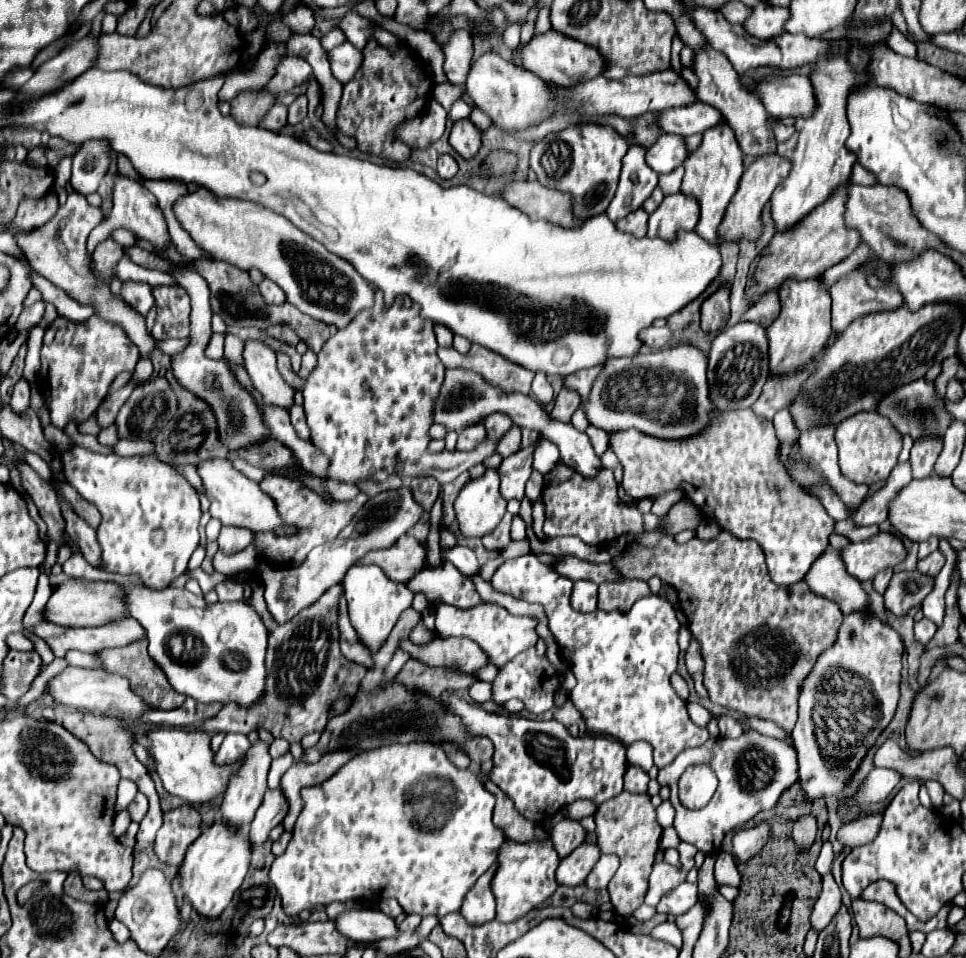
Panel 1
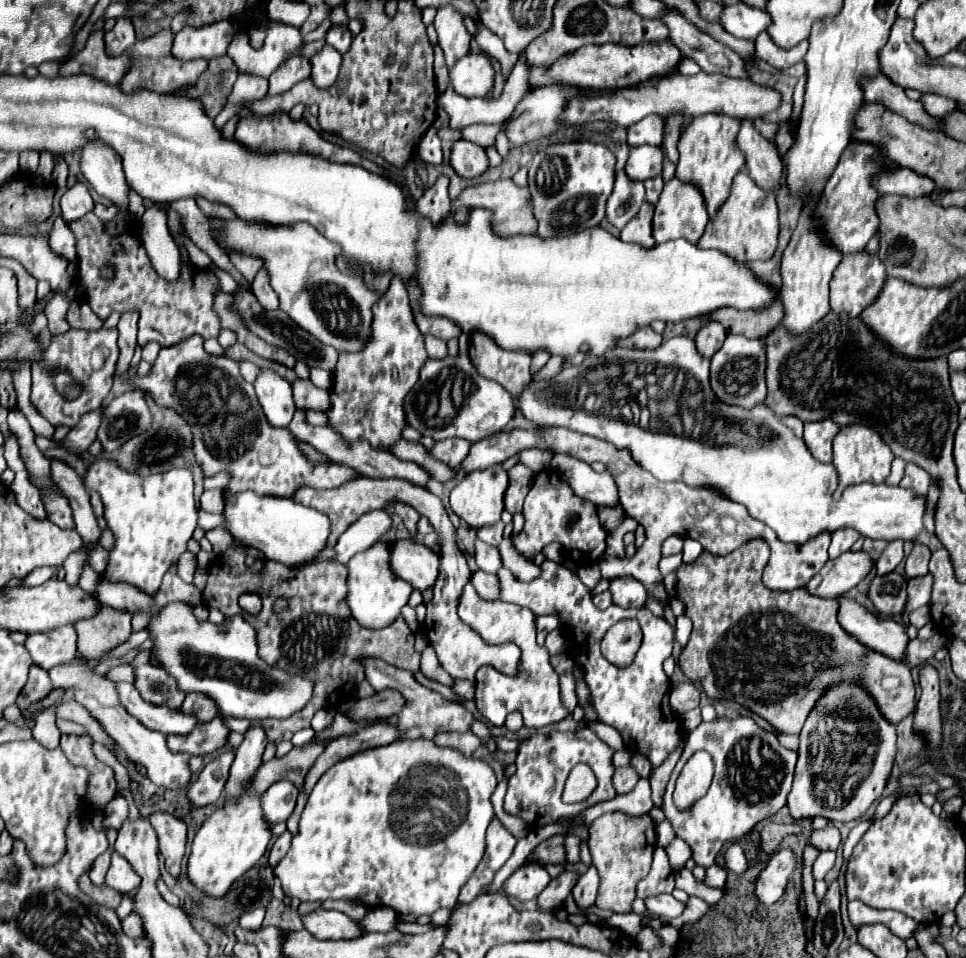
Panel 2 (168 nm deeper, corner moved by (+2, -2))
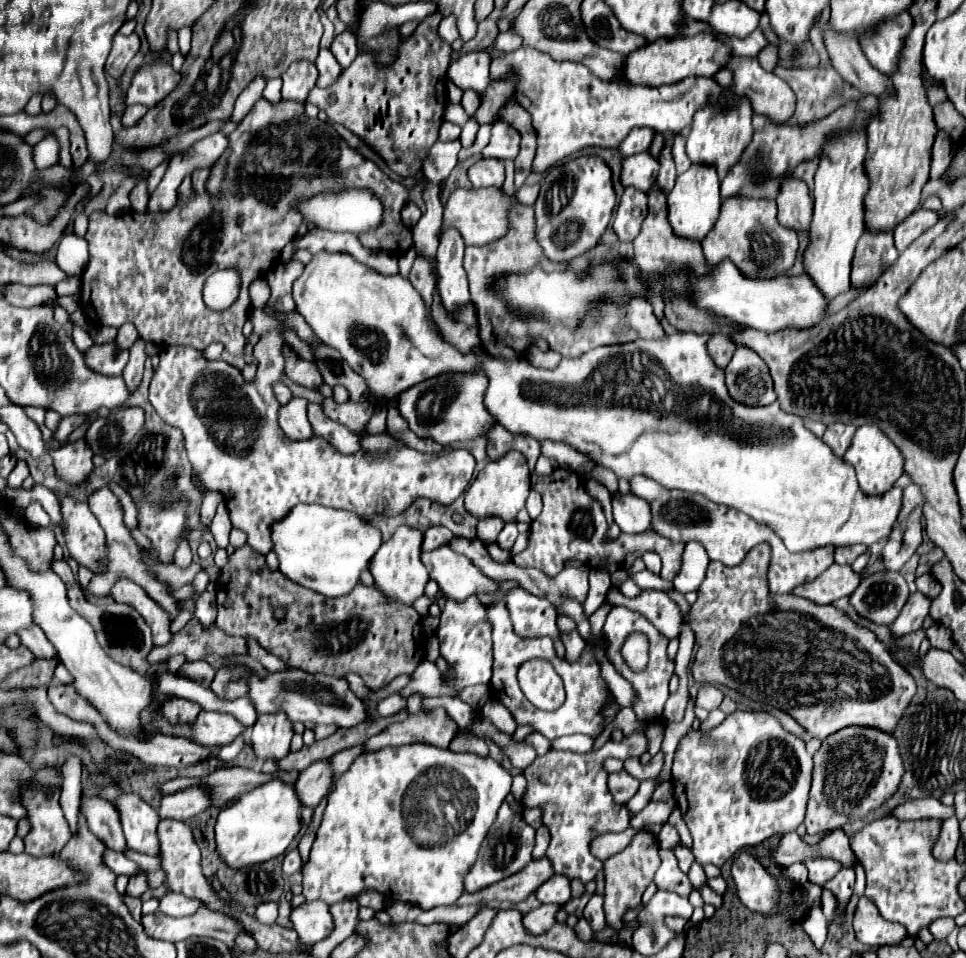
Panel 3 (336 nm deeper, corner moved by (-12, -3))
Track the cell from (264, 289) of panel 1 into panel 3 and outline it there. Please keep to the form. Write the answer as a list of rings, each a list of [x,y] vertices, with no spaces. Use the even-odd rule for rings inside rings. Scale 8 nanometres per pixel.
[[[292,260],[288,264],[276,264],[272,270],[268,270],[268,274],[264,274],[268,280],[268,286],[270,286],[268,304],[274,310],[280,310],[280,312],[292,312],[294,310],[292,284],[302,274],[302,268],[304,268],[302,262]]]

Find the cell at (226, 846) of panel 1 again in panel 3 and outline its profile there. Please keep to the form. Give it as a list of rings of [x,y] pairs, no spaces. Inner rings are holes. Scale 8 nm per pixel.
[[[270,780],[220,810],[214,836],[218,858],[234,870],[272,860],[286,852],[300,826],[300,802],[292,784],[284,784],[282,780]]]

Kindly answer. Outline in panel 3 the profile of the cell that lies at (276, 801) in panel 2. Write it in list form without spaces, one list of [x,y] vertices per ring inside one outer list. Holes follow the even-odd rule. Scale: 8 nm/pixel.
[[[328,760],[310,764],[306,770],[300,772],[294,784],[300,804],[314,808],[330,792],[330,782],[332,782],[332,768],[328,766]]]

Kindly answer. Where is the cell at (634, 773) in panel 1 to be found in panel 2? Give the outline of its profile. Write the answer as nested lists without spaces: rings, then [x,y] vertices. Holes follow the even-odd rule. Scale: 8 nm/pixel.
[[[620,767],[618,771],[614,771],[614,777],[612,777],[612,785],[616,789],[616,793],[628,793],[634,789],[634,785],[638,783],[638,775],[632,767]]]

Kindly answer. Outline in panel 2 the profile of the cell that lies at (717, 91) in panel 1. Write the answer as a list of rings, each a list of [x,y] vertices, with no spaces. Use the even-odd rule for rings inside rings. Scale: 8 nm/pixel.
[[[750,119],[742,121],[738,147],[746,155],[746,171],[764,191],[778,191],[782,179],[782,159],[778,159],[772,141],[764,139]]]

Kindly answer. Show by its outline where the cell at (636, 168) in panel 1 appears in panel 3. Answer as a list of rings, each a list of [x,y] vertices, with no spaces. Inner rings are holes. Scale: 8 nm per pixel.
[[[626,188],[618,208],[616,208],[616,220],[614,220],[614,232],[622,242],[630,242],[638,236],[642,222],[648,214],[648,196],[642,190]]]

